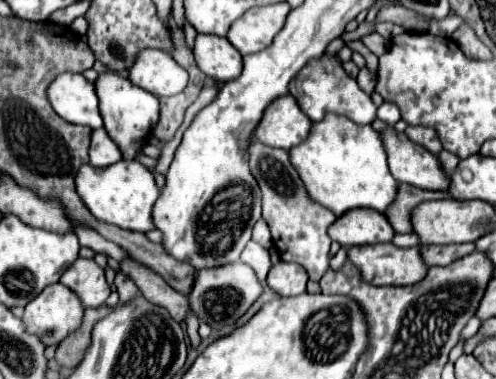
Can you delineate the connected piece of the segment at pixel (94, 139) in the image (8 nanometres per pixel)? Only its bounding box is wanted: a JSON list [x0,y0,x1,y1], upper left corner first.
[90,129,122,167]

